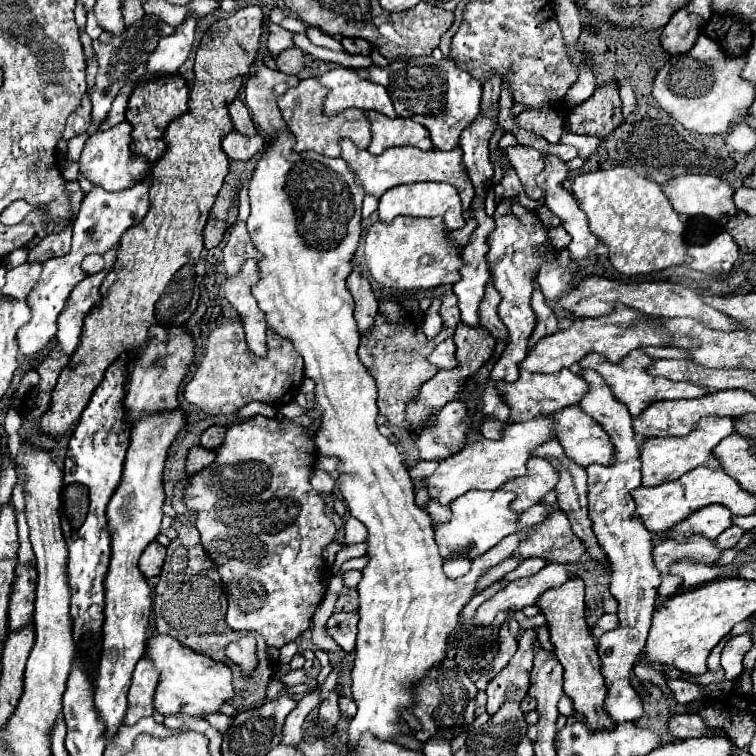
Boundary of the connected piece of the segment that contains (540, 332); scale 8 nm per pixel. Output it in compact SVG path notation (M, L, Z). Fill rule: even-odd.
M536 285L536 291L534 291L534 297L532 297L532 309L536 313L536 329L528 341L528 351L534 349L534 345L546 337L546 335L552 335L558 331L558 319L556 319L556 313L544 303L544 297Z

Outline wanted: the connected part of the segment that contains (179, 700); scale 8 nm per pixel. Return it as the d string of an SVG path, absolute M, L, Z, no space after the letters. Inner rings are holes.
M156 635L148 639L150 661L160 673L160 683L154 693L154 707L162 715L190 715L190 717L204 717L210 713L218 713L224 703L234 697L232 687L232 671L226 663L212 661L206 655L200 655L188 647L182 647L170 635Z

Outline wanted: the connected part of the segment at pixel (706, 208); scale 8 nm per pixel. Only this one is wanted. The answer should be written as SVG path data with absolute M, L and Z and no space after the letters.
M714 175L676 177L668 181L664 193L680 215L720 221L726 215L738 213L732 201L734 189L728 185L728 181Z

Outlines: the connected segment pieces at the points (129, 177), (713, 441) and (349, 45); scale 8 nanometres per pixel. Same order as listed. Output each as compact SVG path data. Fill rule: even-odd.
M122 121L108 131L98 131L94 137L88 137L82 155L78 159L80 173L94 185L102 185L106 191L122 191L130 185L136 185L146 175L146 159L136 159L130 149L130 123Z
M716 417L714 421L702 421L694 433L686 437L648 437L640 447L640 461L642 461L642 485L654 487L666 481L680 479L688 471L706 465L710 469L720 469L720 461L714 457L714 447L728 435L734 433L734 419Z
M342 39L342 45L344 45L344 51L350 55L354 55L354 53L370 55L370 49L372 49L372 45L364 39Z

